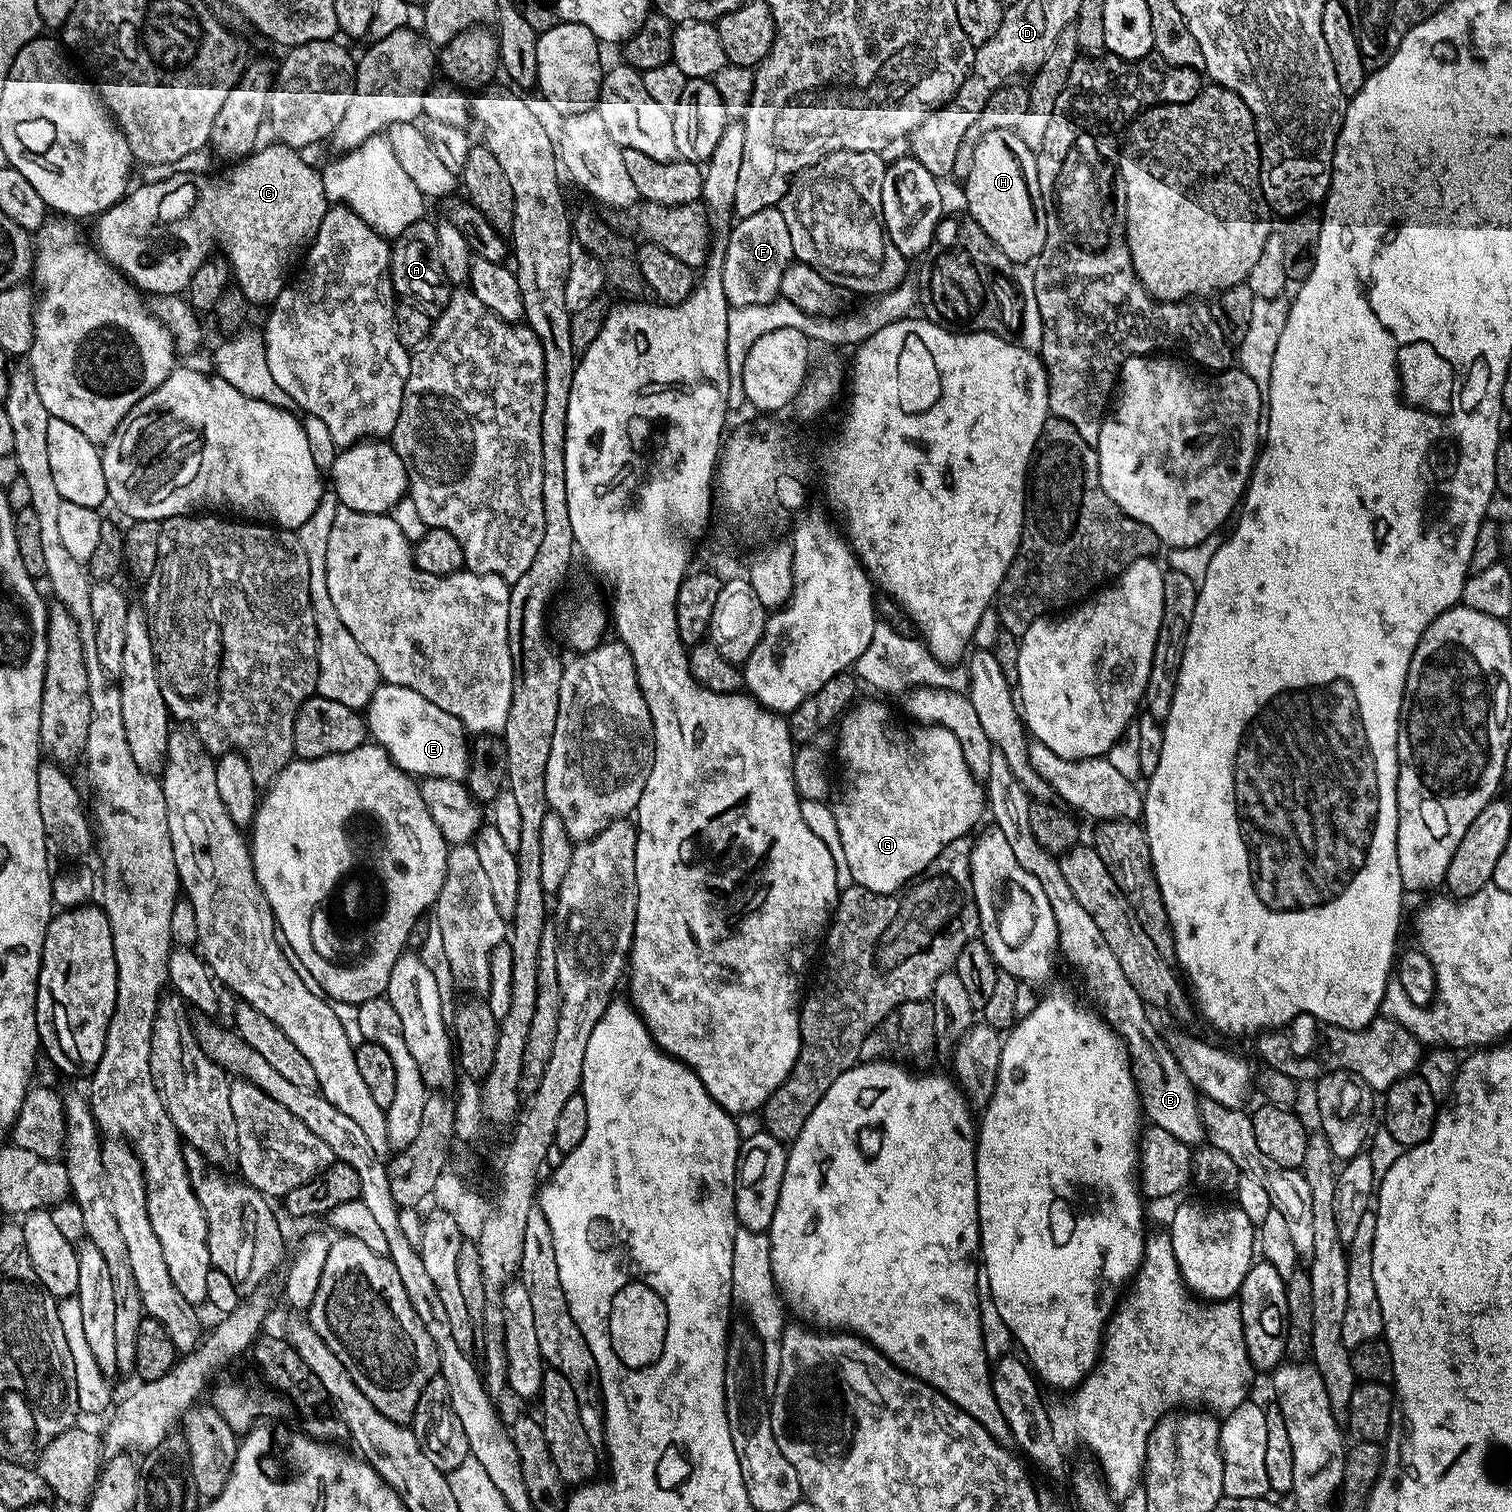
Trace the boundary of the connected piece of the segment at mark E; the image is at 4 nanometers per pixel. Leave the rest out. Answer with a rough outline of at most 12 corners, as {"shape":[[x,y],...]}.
{"shape":[[381,683],[371,739],[416,778],[463,781],[470,740],[454,714]]}

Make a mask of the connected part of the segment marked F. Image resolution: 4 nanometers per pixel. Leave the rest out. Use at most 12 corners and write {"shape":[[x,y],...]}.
{"shape":[[773,206],[735,222],[724,265],[732,308],[769,304],[794,260]]}

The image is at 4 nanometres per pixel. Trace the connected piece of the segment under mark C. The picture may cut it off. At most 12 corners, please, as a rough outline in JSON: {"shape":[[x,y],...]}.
{"shape":[[271,143],[221,176],[133,187],[96,251],[141,293],[187,293],[219,249],[271,305],[330,207]]}

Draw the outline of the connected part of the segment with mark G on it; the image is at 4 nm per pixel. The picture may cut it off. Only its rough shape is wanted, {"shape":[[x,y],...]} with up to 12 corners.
{"shape":[[853,703],[830,807],[851,883],[890,894],[985,815],[940,724]]}

